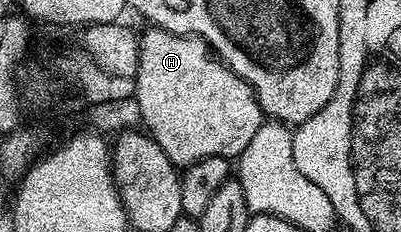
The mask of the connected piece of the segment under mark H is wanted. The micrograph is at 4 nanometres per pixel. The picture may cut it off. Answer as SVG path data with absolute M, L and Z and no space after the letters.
M144 28L139 37L139 58L134 75L134 99L141 107L141 125L177 167L195 165L210 157L238 158L249 147L249 139L257 135L265 114L255 92L249 85L211 51L211 46L199 37L179 37L164 29Z

